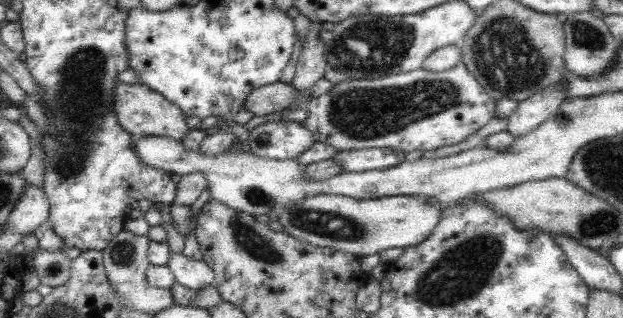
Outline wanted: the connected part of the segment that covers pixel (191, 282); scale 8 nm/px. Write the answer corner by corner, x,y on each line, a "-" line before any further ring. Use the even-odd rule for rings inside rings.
170,249
167,266
172,271
177,283
194,292
200,292
213,283
213,270
203,260
187,259
182,252
174,252

